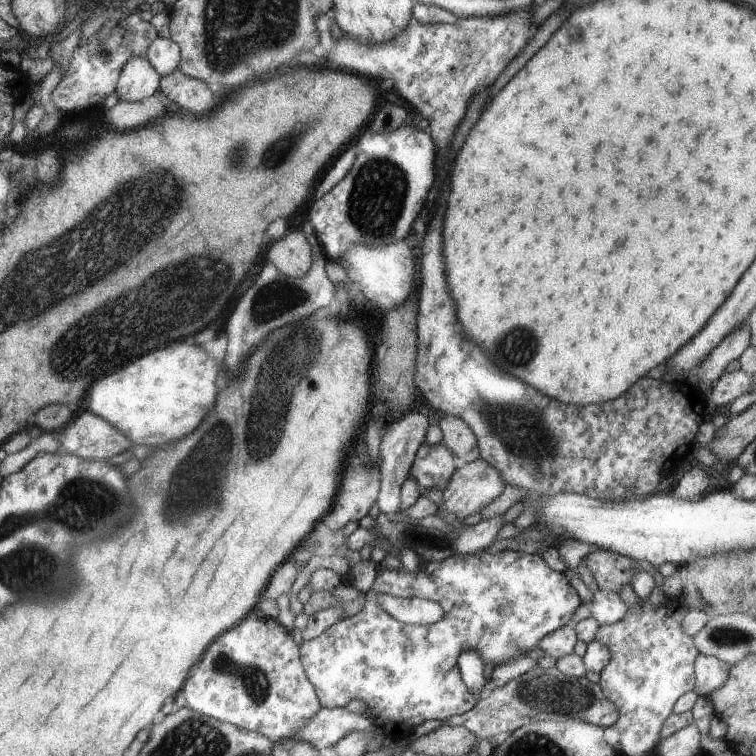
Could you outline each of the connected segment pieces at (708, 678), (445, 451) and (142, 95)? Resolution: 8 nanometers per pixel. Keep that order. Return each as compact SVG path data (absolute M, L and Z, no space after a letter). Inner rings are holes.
M700 654L696 660L696 689L699 695L719 689L729 677L731 666L715 656Z
M426 442L416 453L410 476L416 478L419 484L419 492L425 496L430 489L440 489L441 492L449 484L453 476L455 454L444 444L430 446Z
M145 56L134 57L126 64L117 82L117 96L120 101L140 102L159 89L160 81L161 76Z

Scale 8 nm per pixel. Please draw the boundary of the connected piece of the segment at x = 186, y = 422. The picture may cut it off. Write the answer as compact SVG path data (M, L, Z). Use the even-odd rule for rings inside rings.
M172 342L134 360L120 372L94 382L94 390L83 399L82 408L105 418L126 433L132 442L168 448L172 442L194 432L208 412L212 412L220 392L218 378L218 362L214 362L201 346Z

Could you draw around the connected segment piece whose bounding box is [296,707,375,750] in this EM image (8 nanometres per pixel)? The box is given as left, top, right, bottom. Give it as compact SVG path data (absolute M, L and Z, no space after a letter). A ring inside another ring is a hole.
M322 707L296 737L302 737L318 750L335 745L354 731L374 729L374 719L366 711L362 714L348 711L346 707Z

